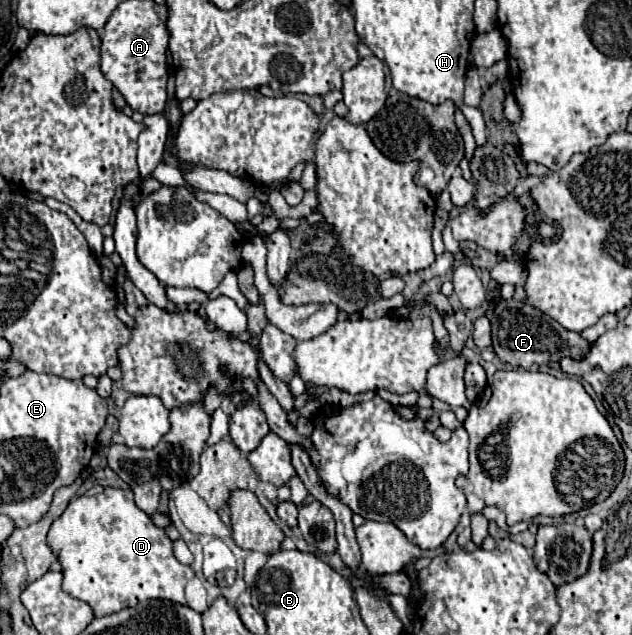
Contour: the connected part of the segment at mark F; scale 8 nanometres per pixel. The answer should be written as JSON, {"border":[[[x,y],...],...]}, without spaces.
{"border":[[[503,299],[497,303],[491,325],[493,325],[493,349],[495,349],[497,357],[503,363],[509,363],[513,367],[529,369],[531,365],[543,365],[545,355],[549,361],[559,361],[561,357],[571,357],[571,359],[579,361],[591,349],[591,343],[587,343],[579,333],[563,329],[549,315],[537,311],[535,307],[531,307],[527,303],[515,301],[515,299],[509,299],[509,301]]]}

